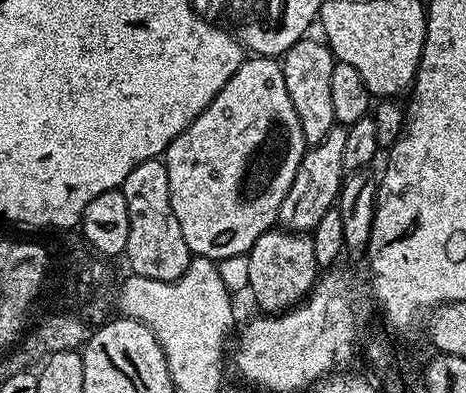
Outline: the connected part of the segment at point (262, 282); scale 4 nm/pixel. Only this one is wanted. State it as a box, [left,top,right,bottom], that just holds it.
[246,230,318,314]

